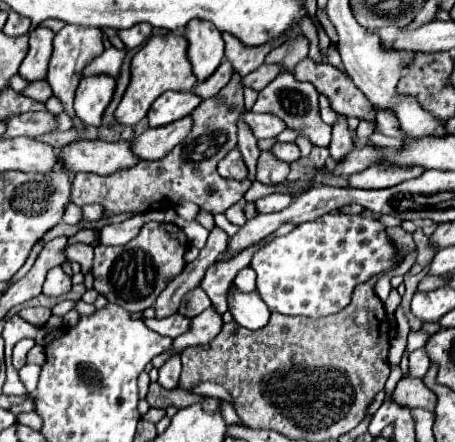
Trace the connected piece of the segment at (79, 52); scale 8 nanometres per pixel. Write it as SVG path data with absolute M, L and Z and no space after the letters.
M64 26L56 38L54 38L54 54L50 60L50 68L48 68L48 84L52 86L54 96L64 104L64 112L74 120L74 130L82 132L86 130L84 122L78 120L78 116L74 114L74 90L82 78L82 70L104 52L104 30L100 28L88 28L88 26Z

